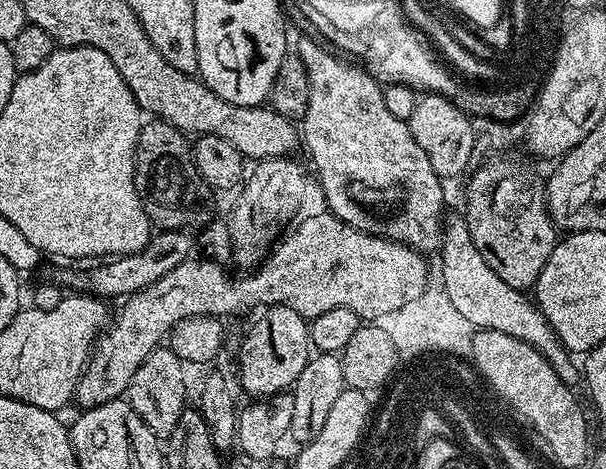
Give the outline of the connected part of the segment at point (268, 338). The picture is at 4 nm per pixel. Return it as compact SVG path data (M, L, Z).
M267 307L260 314L253 328L246 333L241 352L237 355L237 375L249 397L289 391L311 357L309 323L299 313L295 313L295 309Z

